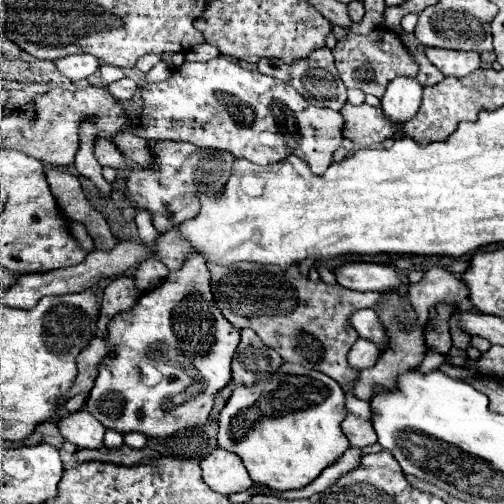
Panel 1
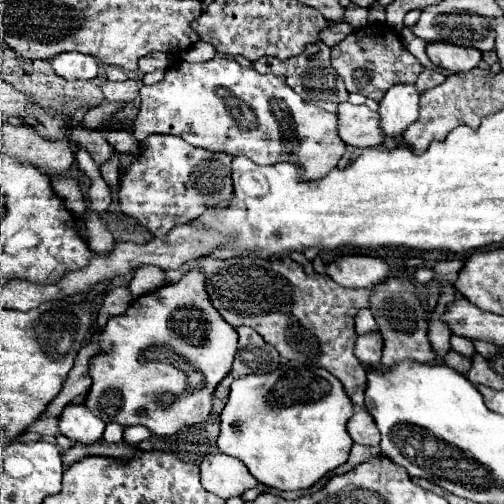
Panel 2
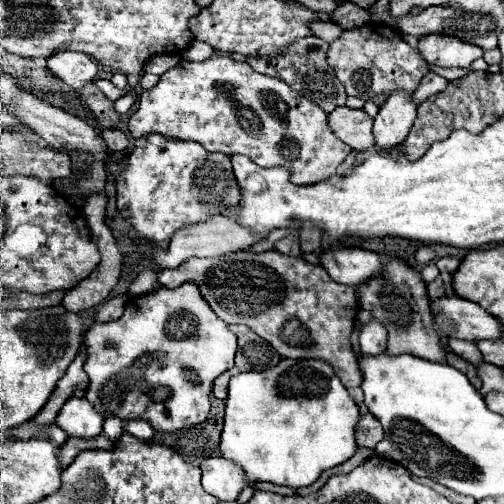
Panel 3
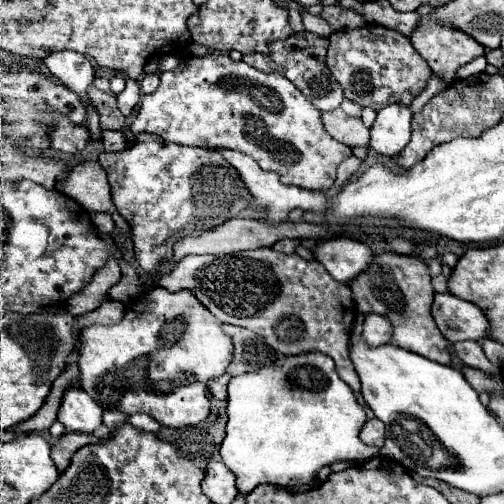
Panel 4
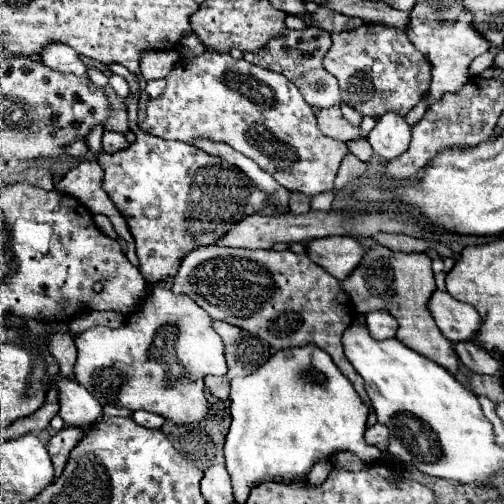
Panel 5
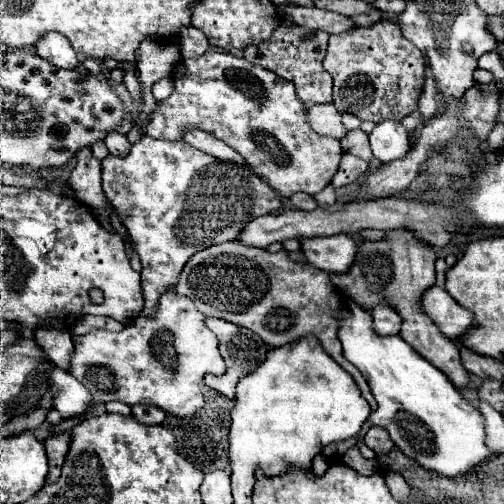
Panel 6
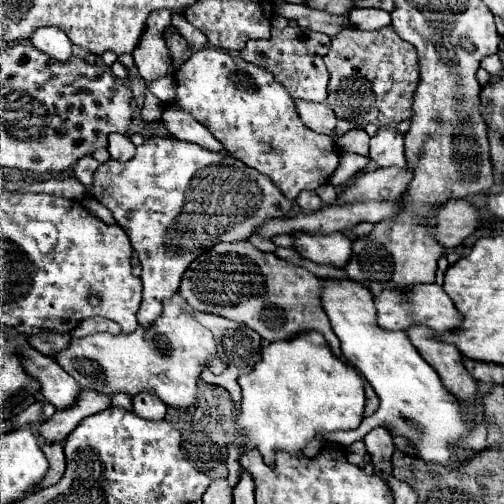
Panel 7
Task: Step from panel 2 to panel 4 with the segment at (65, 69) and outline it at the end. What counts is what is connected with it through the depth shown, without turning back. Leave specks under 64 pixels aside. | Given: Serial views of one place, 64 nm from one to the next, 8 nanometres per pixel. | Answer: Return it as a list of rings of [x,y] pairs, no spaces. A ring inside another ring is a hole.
[[[62,50],[62,52],[52,52],[44,58],[46,68],[72,92],[76,92],[80,98],[86,96],[88,86],[94,80],[94,66],[78,52],[72,50]]]

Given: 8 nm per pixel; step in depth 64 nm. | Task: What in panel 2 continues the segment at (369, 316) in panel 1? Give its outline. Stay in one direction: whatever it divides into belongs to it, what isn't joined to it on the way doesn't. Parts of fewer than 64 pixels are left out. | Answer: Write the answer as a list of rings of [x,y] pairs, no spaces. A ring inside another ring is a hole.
[[[360,310],[356,314],[356,332],[362,336],[362,334],[368,334],[368,332],[378,332],[378,324],[372,316],[370,310]]]

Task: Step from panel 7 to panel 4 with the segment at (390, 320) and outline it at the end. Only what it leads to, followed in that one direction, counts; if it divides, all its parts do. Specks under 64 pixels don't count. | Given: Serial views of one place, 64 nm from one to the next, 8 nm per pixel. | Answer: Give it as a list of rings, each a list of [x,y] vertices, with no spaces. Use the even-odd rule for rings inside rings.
[[[436,294],[432,304],[432,316],[436,320],[438,330],[448,342],[460,340],[482,340],[488,338],[490,320],[484,312],[462,298],[446,294]],[[376,314],[366,316],[362,338],[370,348],[378,348],[378,346],[388,344],[390,336],[392,336],[392,324],[388,324],[386,318],[376,316]]]

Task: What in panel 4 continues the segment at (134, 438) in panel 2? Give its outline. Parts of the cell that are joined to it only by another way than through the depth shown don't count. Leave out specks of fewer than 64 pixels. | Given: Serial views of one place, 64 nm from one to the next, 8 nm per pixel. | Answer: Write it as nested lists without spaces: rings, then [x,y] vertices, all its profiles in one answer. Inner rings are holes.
[[[132,414],[132,416],[128,418],[128,422],[130,422],[136,430],[140,430],[140,432],[152,432],[152,434],[156,434],[156,432],[160,430],[160,424],[156,424],[156,420],[150,420],[148,414]]]

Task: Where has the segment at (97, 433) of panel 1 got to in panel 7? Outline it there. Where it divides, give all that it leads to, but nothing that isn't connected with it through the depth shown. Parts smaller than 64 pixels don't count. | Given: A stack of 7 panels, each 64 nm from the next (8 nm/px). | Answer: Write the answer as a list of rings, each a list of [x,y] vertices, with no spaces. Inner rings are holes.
[[[28,346],[24,352],[24,366],[26,366],[28,374],[32,374],[34,378],[40,380],[44,398],[50,404],[54,404],[56,410],[72,408],[72,404],[76,404],[76,400],[80,398],[82,386],[76,380],[72,380],[72,376],[68,376],[56,364],[56,360],[52,360]]]

